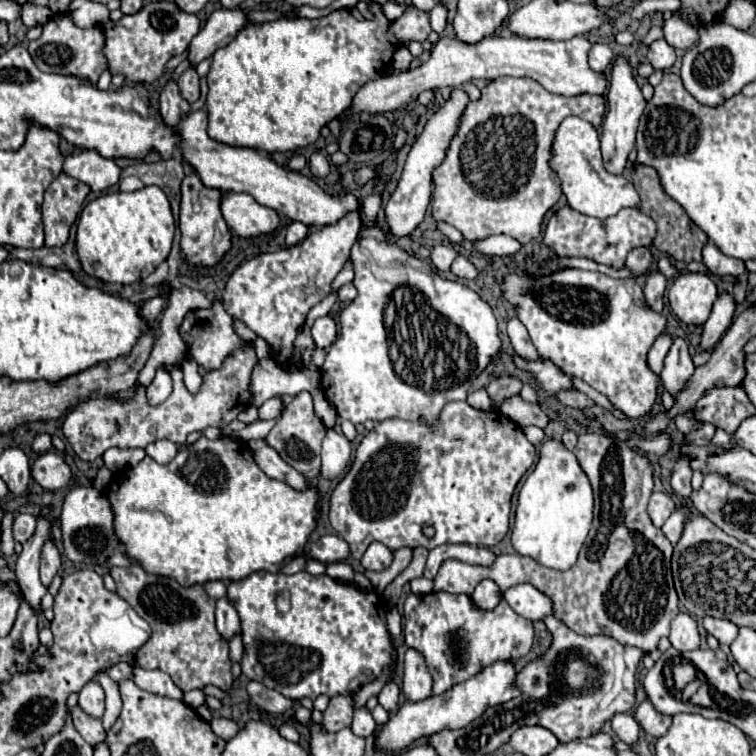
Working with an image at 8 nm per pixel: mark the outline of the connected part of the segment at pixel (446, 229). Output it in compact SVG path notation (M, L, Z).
M438 221L436 227L438 227L438 229L440 229L452 243L460 243L460 241L462 241L462 233L460 233L458 229L454 229L452 225L448 225L446 221Z

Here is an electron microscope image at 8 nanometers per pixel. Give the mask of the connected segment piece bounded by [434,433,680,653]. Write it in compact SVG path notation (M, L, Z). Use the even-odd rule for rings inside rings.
M602 433L578 435L578 445L574 447L574 455L578 457L578 463L588 475L594 489L594 523L580 551L578 561L568 571L554 571L554 569L542 567L534 559L522 557L518 553L500 555L492 567L468 565L456 559L448 559L442 563L438 571L438 581L434 577L434 591L470 595L484 577L492 579L500 587L500 591L506 591L508 587L514 587L520 583L530 583L554 601L554 617L564 621L572 631L580 635L598 635L598 633L612 635L622 645L634 645L648 653L656 649L660 637L666 637L670 633L670 621L680 611L678 595L674 591L672 573L670 573L672 543L666 539L666 535L658 527L654 527L654 523L650 521L646 513L646 505L654 487L652 467L646 457L630 449L624 441L612 441L604 437ZM632 559L634 559L634 569L626 569L628 563L632 563Z

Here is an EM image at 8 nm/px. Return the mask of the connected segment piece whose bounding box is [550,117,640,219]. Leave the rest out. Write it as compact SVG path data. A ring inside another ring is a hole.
M566 117L554 133L554 143L550 151L550 169L558 175L562 193L574 211L606 219L610 215L616 215L624 207L638 207L640 199L634 185L628 179L612 175L604 169L598 131L588 121L580 117Z

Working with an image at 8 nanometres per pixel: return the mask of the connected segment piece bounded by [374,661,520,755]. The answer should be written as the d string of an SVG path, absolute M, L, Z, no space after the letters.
M510 661L494 663L480 671L476 677L454 685L452 689L444 691L442 695L432 695L428 699L416 701L416 703L404 703L396 715L388 719L388 723L382 725L380 731L374 733L374 749L382 751L386 755L398 755L406 747L410 747L414 741L422 737L430 737L442 729L460 729L466 727L470 721L480 717L488 705L500 705L516 695L520 695L520 689L514 683L516 671Z

